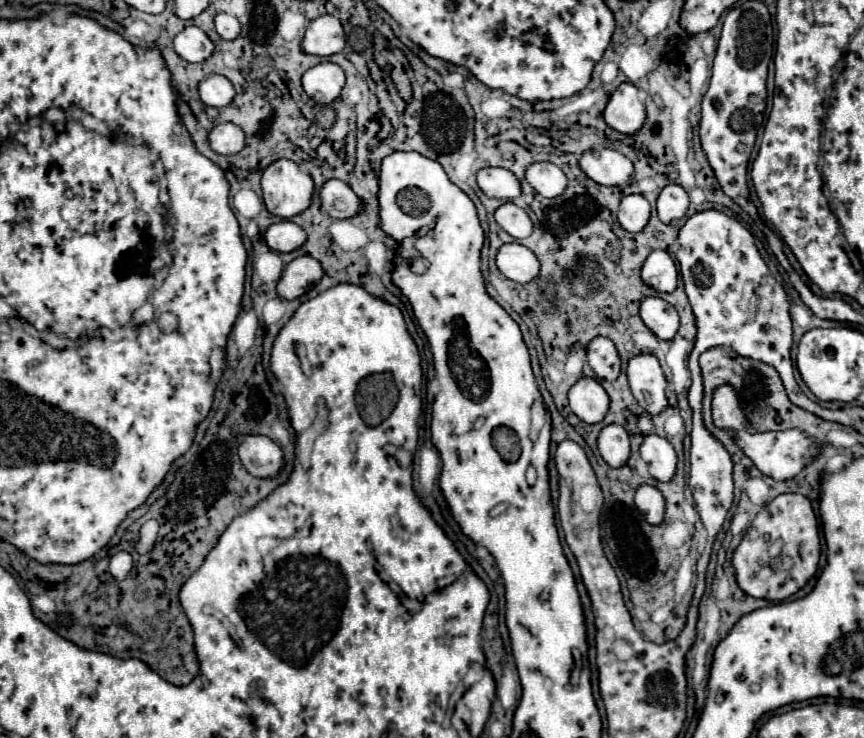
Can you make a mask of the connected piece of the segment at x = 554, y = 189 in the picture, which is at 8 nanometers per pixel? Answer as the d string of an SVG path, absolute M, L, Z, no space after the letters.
M533 162L525 170L525 178L545 198L555 198L567 186L563 170L551 162Z

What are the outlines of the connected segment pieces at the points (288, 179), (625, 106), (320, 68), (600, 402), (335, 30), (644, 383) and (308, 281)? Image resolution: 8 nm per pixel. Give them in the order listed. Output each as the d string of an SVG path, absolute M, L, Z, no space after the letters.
M291 160L273 162L261 176L263 202L279 218L291 218L311 204L313 180Z
M625 82L609 98L609 104L603 112L605 122L621 134L635 134L645 124L645 104L639 98L637 86Z
M321 62L313 68L309 68L303 74L303 90L309 98L313 98L317 104L329 104L333 102L343 84L345 84L345 74L343 70L333 64L333 62Z
M581 378L569 390L571 410L587 424L601 422L609 408L609 396L595 378Z
M329 14L311 20L301 42L303 52L315 54L315 56L337 54L343 50L343 46L345 46L343 26L335 16L329 16Z
M637 354L627 364L627 378L631 392L639 406L649 414L659 414L667 408L665 376L659 360L653 354Z
M299 256L291 260L279 282L277 282L277 294L285 300L295 300L303 296L311 286L315 286L323 276L321 264L311 256Z

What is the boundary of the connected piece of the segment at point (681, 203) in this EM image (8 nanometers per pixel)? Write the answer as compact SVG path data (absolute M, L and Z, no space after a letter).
M669 184L669 186L665 186L661 190L661 194L657 198L659 220L663 224L669 224L673 220L679 220L679 218L685 216L687 206L689 206L687 192L681 186L677 186L677 184Z

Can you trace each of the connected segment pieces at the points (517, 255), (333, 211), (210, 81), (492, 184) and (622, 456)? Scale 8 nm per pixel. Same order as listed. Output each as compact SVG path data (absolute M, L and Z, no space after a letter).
M517 242L503 244L497 252L495 262L503 276L507 276L509 280L519 282L519 284L531 282L539 272L539 262L537 262L535 254Z
M327 180L319 192L321 198L321 210L331 218L351 218L357 214L357 202L355 192L341 180Z
M213 74L205 80L199 82L199 98L205 106L227 106L231 100L233 100L233 84L225 78L225 76L219 76L219 74Z
M481 168L477 172L477 184L489 198L517 198L521 194L519 180L505 168Z
M609 424L599 432L597 448L611 468L621 468L629 458L629 434L619 424Z

